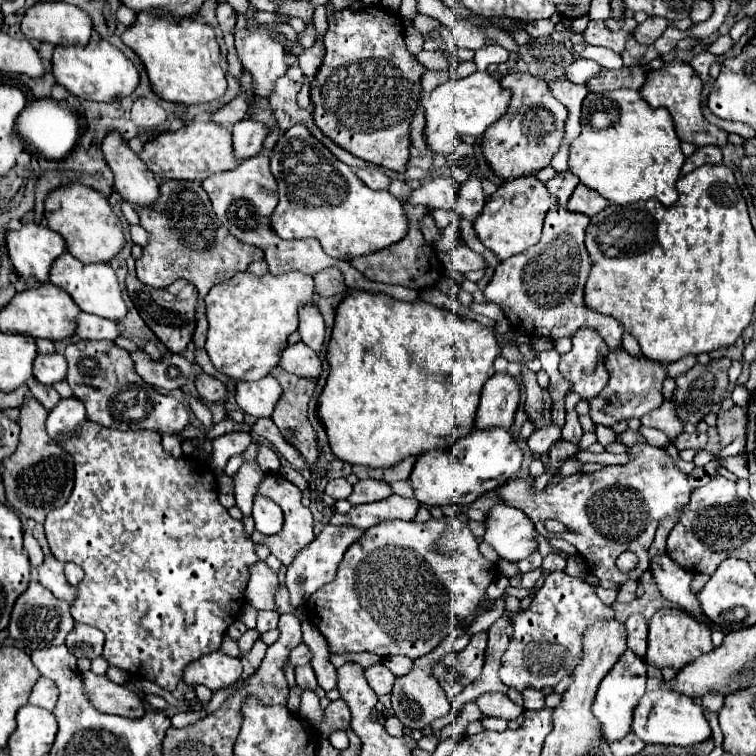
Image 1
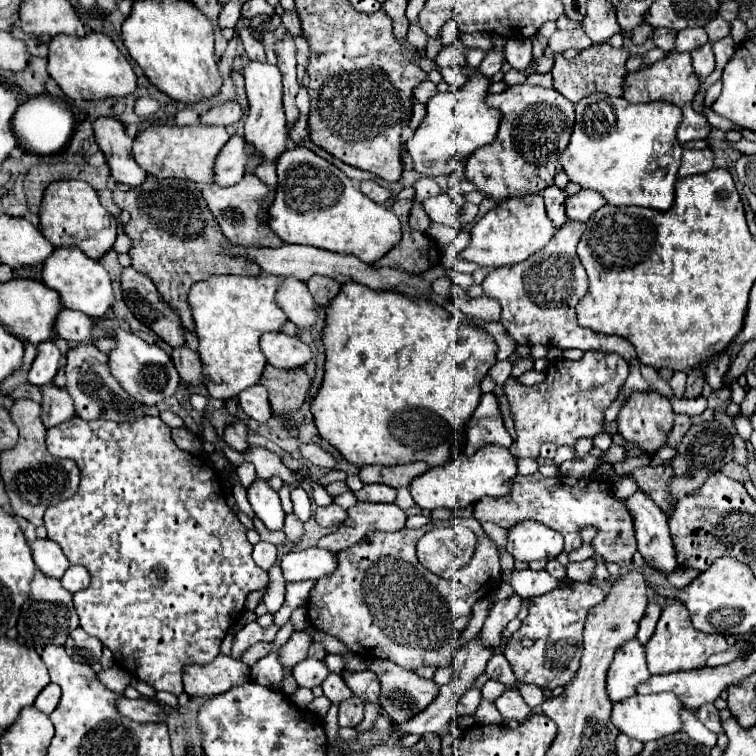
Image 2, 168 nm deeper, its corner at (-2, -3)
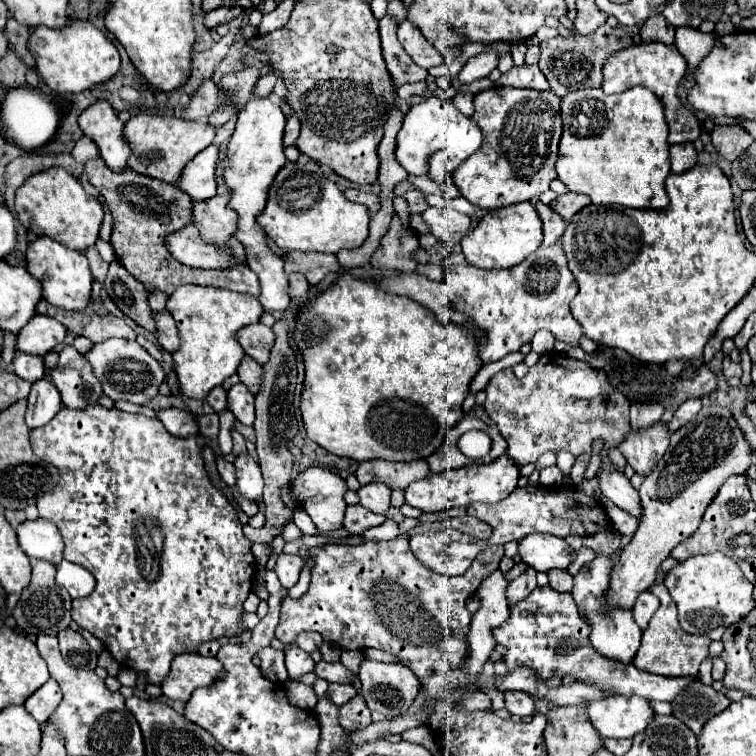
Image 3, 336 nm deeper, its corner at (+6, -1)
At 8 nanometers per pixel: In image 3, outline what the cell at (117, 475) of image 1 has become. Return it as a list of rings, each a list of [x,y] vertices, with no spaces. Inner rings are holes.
[[[90,404],[82,410],[72,410],[72,408],[64,406],[46,426],[34,428],[30,432],[30,444],[32,444],[34,454],[42,460],[48,460],[52,466],[56,466],[58,474],[60,474],[60,482],[56,484],[56,488],[52,488],[48,494],[44,494],[36,502],[38,510],[40,510],[40,518],[52,520],[58,526],[58,530],[62,532],[62,538],[66,544],[64,558],[68,562],[84,566],[96,578],[94,592],[88,598],[72,602],[72,610],[70,610],[72,620],[80,628],[92,632],[98,640],[102,640],[106,650],[120,662],[120,666],[132,668],[138,672],[146,672],[146,682],[160,684],[162,678],[168,674],[170,662],[174,656],[184,654],[184,652],[196,652],[198,644],[202,644],[202,642],[216,640],[220,636],[240,636],[246,630],[246,628],[242,628],[240,620],[244,614],[242,604],[246,602],[248,594],[252,592],[254,574],[256,574],[254,556],[250,550],[252,542],[242,532],[242,524],[238,520],[236,506],[210,482],[210,476],[204,468],[204,458],[202,458],[204,446],[210,444],[210,440],[206,436],[196,434],[196,436],[178,438],[178,436],[172,436],[158,418],[146,418],[140,414],[120,412],[116,408],[104,408],[100,404]]]

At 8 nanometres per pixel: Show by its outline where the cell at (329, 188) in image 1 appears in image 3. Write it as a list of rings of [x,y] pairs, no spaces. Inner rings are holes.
[[[312,160],[288,162],[274,178],[268,194],[268,204],[258,216],[258,224],[266,236],[276,242],[282,250],[302,252],[330,252],[354,250],[368,238],[370,214],[364,206],[350,202],[334,182],[330,182],[320,166]]]

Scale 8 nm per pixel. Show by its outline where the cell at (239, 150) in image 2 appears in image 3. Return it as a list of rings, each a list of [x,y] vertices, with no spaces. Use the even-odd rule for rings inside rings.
[[[208,146],[196,158],[192,158],[188,166],[184,166],[176,186],[184,190],[184,194],[188,194],[192,202],[202,202],[216,196],[216,176],[214,176],[216,162],[218,162],[218,148]]]

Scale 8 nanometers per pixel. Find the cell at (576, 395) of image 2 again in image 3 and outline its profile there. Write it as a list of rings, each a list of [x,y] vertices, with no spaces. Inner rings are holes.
[[[546,354],[540,356],[540,360],[528,370],[528,374],[518,380],[512,374],[512,368],[500,370],[498,374],[494,374],[486,386],[486,414],[490,416],[490,420],[496,424],[498,432],[506,438],[508,442],[508,450],[506,454],[518,464],[524,466],[528,462],[536,462],[544,452],[554,452],[558,454],[560,450],[566,450],[570,454],[574,454],[576,458],[582,454],[592,454],[592,442],[594,440],[604,440],[604,448],[600,450],[600,470],[596,474],[598,482],[600,482],[600,490],[602,494],[612,500],[618,508],[626,510],[632,516],[640,516],[640,498],[638,498],[638,490],[632,488],[630,480],[616,470],[616,466],[612,464],[612,460],[608,458],[608,452],[612,448],[616,448],[630,432],[630,418],[628,418],[628,410],[630,410],[630,402],[616,390],[612,390],[612,386],[608,386],[608,382],[604,382],[604,372],[594,370],[590,364],[574,360],[574,358],[566,358],[560,354]]]

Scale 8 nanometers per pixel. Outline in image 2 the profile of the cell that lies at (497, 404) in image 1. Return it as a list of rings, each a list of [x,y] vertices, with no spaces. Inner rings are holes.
[[[488,392],[482,396],[478,408],[466,424],[466,454],[476,452],[484,444],[502,444],[512,446],[512,436],[506,432],[498,398]]]

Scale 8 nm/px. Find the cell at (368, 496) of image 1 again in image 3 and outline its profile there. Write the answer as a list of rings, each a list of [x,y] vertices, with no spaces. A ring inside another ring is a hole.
[[[372,482],[362,486],[358,490],[358,496],[360,504],[374,514],[384,514],[390,508],[390,488],[384,486],[382,482]]]

